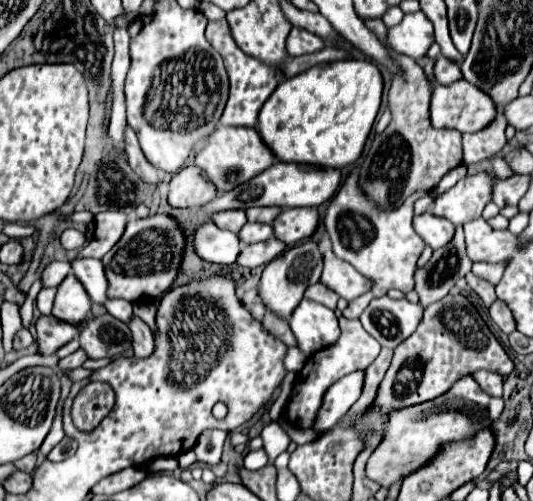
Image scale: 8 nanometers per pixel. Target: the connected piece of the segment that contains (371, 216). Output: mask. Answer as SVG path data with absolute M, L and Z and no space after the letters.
M350 173L342 181L338 193L332 197L332 201L326 209L326 215L324 215L324 225L332 239L334 253L340 259L348 261L366 279L372 281L370 291L362 293L360 297L356 297L348 303L348 307L344 309L346 319L358 319L372 299L386 295L386 291L390 291L390 289L400 289L404 293L414 289L416 261L426 247L426 243L412 229L412 217L414 217L412 207L418 197L420 195L416 193L416 195L408 197L406 203L400 207L380 209L380 205L360 189L358 173Z

